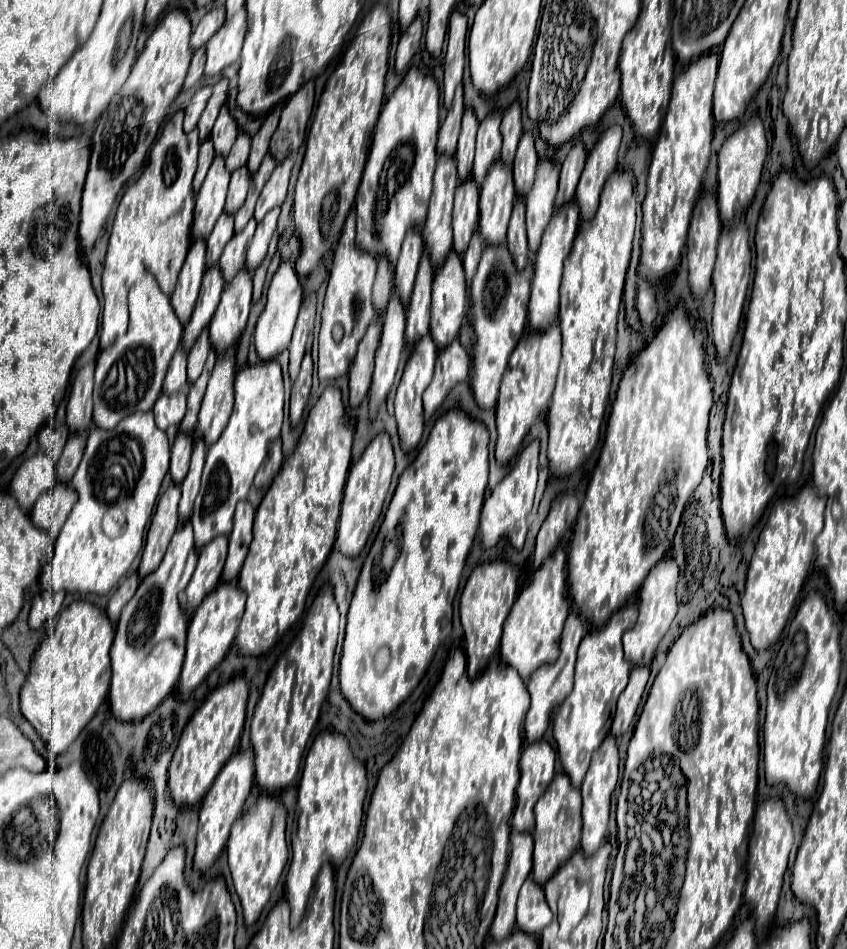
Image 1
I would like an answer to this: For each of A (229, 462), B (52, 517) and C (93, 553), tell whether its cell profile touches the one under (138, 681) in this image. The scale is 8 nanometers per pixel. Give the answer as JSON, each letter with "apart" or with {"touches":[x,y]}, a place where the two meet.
{"A":{"touches":[193,536]},"B":"apart","C":"apart"}

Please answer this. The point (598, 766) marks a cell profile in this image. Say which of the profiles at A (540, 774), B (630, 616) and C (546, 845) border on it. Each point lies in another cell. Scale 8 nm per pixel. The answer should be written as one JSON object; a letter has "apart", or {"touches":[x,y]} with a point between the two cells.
{"A":"apart","B":{"touches":[591,759]},"C":{"touches":[580,818]}}

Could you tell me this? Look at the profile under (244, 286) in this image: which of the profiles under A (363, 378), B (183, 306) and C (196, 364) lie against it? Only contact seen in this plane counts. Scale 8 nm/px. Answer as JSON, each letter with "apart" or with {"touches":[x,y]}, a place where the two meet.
{"A":"apart","B":"apart","C":{"touches":[209,337]}}

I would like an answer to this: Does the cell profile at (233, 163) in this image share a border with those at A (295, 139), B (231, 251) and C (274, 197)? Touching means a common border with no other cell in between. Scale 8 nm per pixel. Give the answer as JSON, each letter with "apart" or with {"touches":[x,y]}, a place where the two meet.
{"A":"apart","B":"apart","C":"apart"}

